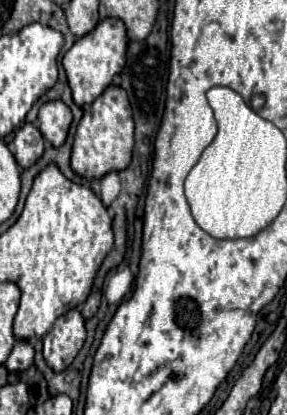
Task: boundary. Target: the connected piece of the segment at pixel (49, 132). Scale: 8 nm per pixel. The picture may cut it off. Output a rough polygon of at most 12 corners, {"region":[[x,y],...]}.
{"region":[[62,101],[40,107],[38,129],[52,147],[66,141],[72,111]]}

